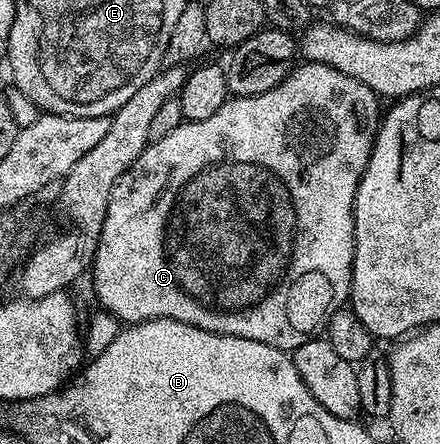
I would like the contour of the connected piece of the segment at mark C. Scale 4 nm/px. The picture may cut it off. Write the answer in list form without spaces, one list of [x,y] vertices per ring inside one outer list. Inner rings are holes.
[[[307,60],[302,64],[304,66],[296,65],[283,82],[264,94],[247,98],[231,96],[221,108],[217,108],[217,112],[213,112],[213,116],[209,116],[209,120],[182,121],[160,142],[147,145],[141,156],[137,156],[135,163],[123,173],[121,180],[113,184],[89,270],[89,278],[91,274],[95,281],[95,298],[107,314],[114,315],[123,324],[172,318],[193,324],[210,334],[257,340],[278,346],[284,352],[294,352],[305,336],[322,331],[329,317],[348,301],[351,265],[355,259],[355,197],[375,146],[375,134],[381,121],[380,99],[364,82],[333,69],[325,62]]]

